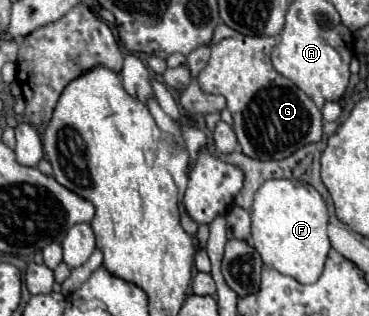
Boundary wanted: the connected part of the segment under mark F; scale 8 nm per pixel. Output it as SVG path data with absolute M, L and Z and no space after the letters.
M270 179L256 191L250 215L252 225L247 242L260 253L268 267L294 277L298 283L318 281L330 251L330 241L326 235L328 209L312 185L298 179Z

